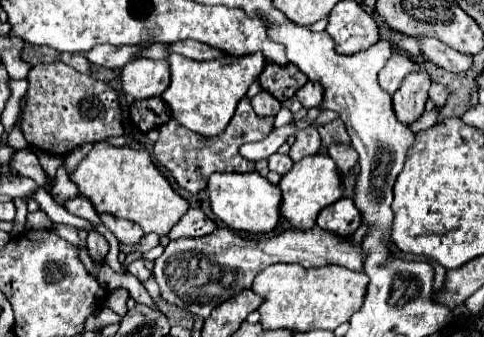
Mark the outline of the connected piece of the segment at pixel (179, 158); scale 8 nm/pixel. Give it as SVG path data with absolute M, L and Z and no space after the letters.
M244 97L238 103L236 113L234 113L232 121L228 123L228 127L216 137L202 137L202 135L186 129L184 125L180 125L174 119L164 123L160 127L160 137L154 143L154 159L170 171L170 175L176 179L176 183L182 189L190 191L192 195L198 195L200 191L206 189L208 177L212 173L248 173L248 171L254 171L254 163L246 161L238 153L238 149L244 143L262 141L272 129L274 129L274 119L272 117L258 117L250 105L250 99Z

